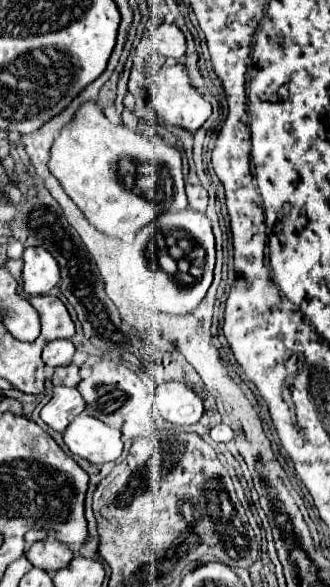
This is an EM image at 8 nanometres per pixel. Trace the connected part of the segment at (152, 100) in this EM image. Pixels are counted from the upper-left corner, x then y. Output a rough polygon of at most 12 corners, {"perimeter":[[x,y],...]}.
{"perimeter":[[185,64],[157,70],[147,102],[167,126],[191,134],[211,104],[191,84]]}

